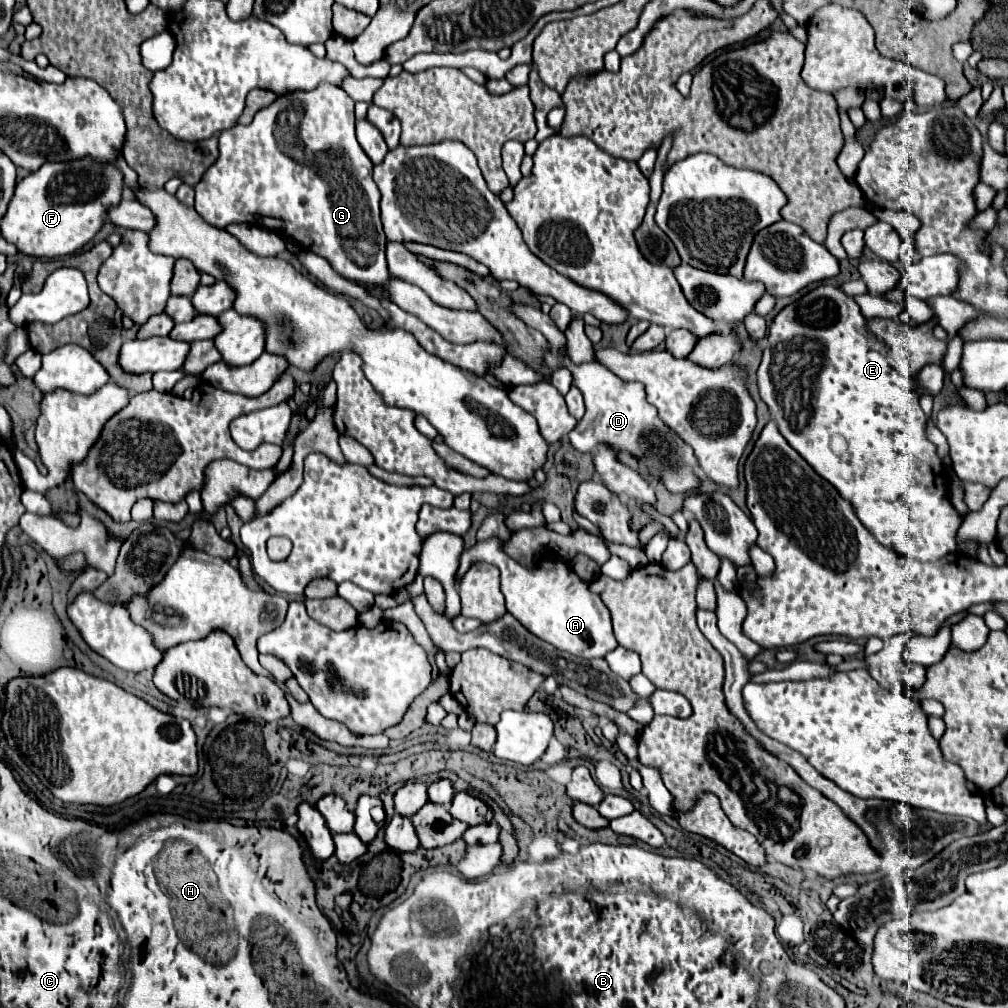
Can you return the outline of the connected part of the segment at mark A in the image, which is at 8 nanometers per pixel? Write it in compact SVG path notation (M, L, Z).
M491 536L463 552L456 575L464 576L473 562L489 562L499 568L507 610L537 638L581 658L601 658L619 646L613 636L611 614L603 600L599 600L599 594L591 592L589 582L583 582L571 570L571 564L555 552L541 556L537 568L527 568L505 552L505 540Z

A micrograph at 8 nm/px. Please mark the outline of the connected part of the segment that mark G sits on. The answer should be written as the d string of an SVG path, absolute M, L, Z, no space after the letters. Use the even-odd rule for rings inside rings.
M325 82L325 84L319 84L315 90L305 90L305 92L303 90L295 90L295 92L289 94L289 98L287 98L287 94L279 96L277 102L273 102L271 106L259 110L251 124L247 124L247 126L237 124L237 126L221 132L221 136L219 136L219 152L221 154L219 154L217 162L205 172L203 180L195 186L195 210L201 214L201 218L205 222L209 222L211 226L217 226L217 228L227 228L229 224L247 222L247 224L255 224L255 226L283 230L285 236L289 236L291 240L295 240L303 248L309 248L311 252L323 256L337 274L357 282L361 288L365 288L373 296L383 294L383 288L385 288L385 284L387 284L391 274L387 270L387 260L385 260L387 238L385 238L385 232L383 232L383 226L381 226L381 218L379 218L379 198L381 198L381 194L379 194L377 184L371 178L373 162L367 158L367 154L363 154L363 148L359 146L359 142L355 138L355 102L353 102L353 98L345 90Z

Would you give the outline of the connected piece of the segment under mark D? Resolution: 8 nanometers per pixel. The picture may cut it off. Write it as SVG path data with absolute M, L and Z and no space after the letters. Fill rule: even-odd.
M555 348L543 354L543 364L551 372L567 368L573 376L571 384L575 384L575 388L579 388L585 398L587 412L583 420L579 420L577 426L567 434L575 450L593 452L597 442L605 442L617 450L629 450L643 464L647 462L651 474L661 476L669 492L687 494L699 488L699 478L693 472L693 468L697 466L693 450L685 442L681 442L681 438L671 428L663 426L655 406L651 406L645 398L645 386L641 382L619 380L609 368L599 362L573 364L567 354L561 358Z

